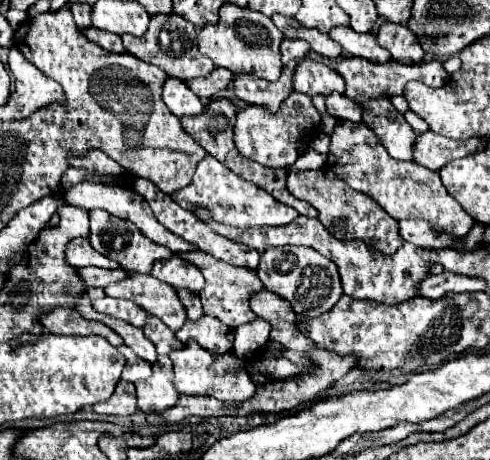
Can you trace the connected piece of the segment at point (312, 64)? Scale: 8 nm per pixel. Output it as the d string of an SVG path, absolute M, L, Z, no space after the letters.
M305 57L305 61L301 61L297 65L295 79L293 79L293 89L301 91L301 93L307 93L309 97L313 97L317 93L329 95L331 91L343 93L345 91L345 81L341 81L341 75L333 67Z

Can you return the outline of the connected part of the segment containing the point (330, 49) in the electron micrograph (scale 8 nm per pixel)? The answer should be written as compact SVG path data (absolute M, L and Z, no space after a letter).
M293 27L293 33L289 37L299 37L299 39L305 39L311 49L323 57L337 57L343 53L341 45L337 45L329 35L323 35L319 33L317 29L305 29L305 27Z

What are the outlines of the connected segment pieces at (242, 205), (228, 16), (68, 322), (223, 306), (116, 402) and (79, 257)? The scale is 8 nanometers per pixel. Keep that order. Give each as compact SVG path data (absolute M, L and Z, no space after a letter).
M205 157L199 161L197 171L193 175L193 181L171 195L175 203L179 203L183 209L193 209L195 205L203 205L213 211L213 219L233 225L233 227L253 227L253 225L287 225L291 223L299 213L273 199L269 193L265 193L261 187L237 177L231 169L225 169L215 157Z
M225 3L219 15L219 25L205 25L205 29L199 31L199 51L209 57L217 67L225 67L235 75L255 73L267 81L277 81L283 67L279 53L283 37L273 21L263 13L253 13L249 7L237 7L231 3Z
M55 309L51 313L45 313L45 317L41 317L41 325L55 335L101 335L115 347L123 345L121 337L117 337L113 329L103 323L89 321L77 311L69 313L69 309Z
M201 251L181 253L181 257L191 261L193 265L197 265L203 271L205 287L201 291L201 301L203 301L203 309L207 315L217 317L221 323L225 323L229 327L239 327L239 325L255 319L253 311L249 309L249 295L261 289L261 281L255 271L241 269L235 265L225 265L225 261L217 261L215 257L209 257L209 253L205 255Z
M119 383L113 397L109 401L93 405L95 413L107 413L107 415L131 415L137 411L135 407L135 385L133 383Z
M79 237L79 239L73 239L69 245L67 245L67 251L65 251L65 257L67 257L67 263L71 263L73 267L89 267L89 265L95 265L95 267L107 267L107 269L113 269L113 267L119 267L117 261L111 261L109 257L97 253L87 239Z

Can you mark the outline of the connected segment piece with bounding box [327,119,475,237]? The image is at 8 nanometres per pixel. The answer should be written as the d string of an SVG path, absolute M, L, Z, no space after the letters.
M339 119L331 133L331 149L329 149L329 167L349 183L349 187L367 193L373 197L391 217L395 219L423 219L429 221L439 233L467 235L473 227L473 217L469 217L463 207L449 197L445 191L439 173L417 165L415 161L397 161L389 157L377 135L365 123L353 123Z

